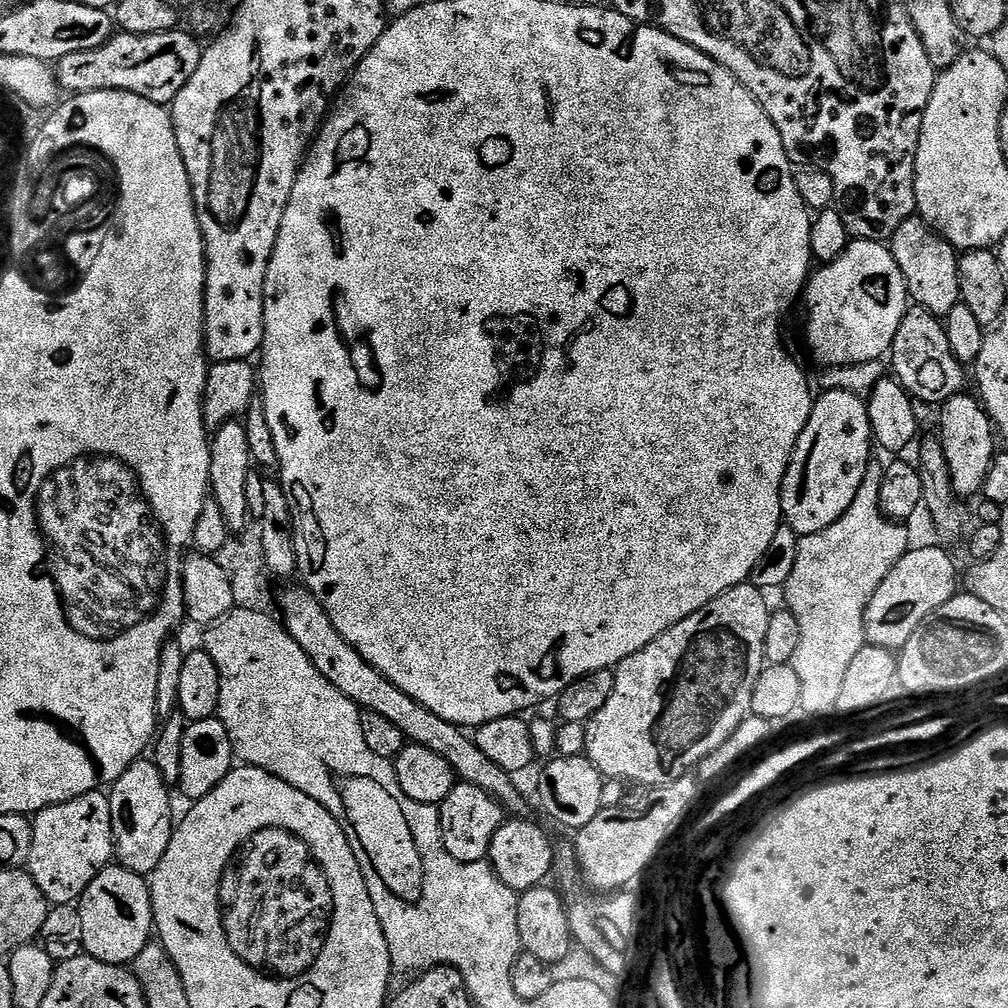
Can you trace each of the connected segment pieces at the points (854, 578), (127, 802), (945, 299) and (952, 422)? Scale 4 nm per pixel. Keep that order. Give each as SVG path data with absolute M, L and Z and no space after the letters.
M878 464L868 465L866 478L862 478L862 486L854 502L850 502L850 510L834 526L800 537L794 571L782 589L787 611L798 618L798 630L802 633L791 665L794 674L798 674L798 682L802 682L799 711L808 716L836 712L846 670L866 645L864 615L868 600L874 598L874 590L882 586L886 574L910 550L908 532L904 529L907 527L887 520L880 509L878 490L884 468Z
M148 758L133 762L108 792L115 859L143 877L162 862L162 854L166 854L166 846L170 846L174 816L172 820L172 796L168 792L171 792L170 785L162 778L158 766Z
M914 215L892 236L890 247L894 262L902 270L902 278L908 287L908 294L913 305L922 307L933 315L943 318L954 310L960 298L960 261L957 249L953 248L943 236L939 236L925 220Z
M959 394L939 405L940 432L938 439L950 466L950 478L957 497L972 496L981 491L990 474L992 462L997 456L998 436L981 401L975 395Z

